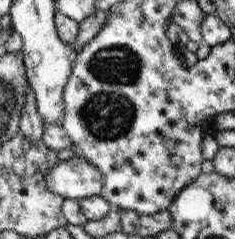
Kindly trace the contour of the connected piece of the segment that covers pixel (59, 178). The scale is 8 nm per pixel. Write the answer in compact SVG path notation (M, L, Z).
M77 156L67 161L58 161L55 166L48 169L44 180L46 188L63 199L79 200L91 197L99 194L102 188L100 171Z

